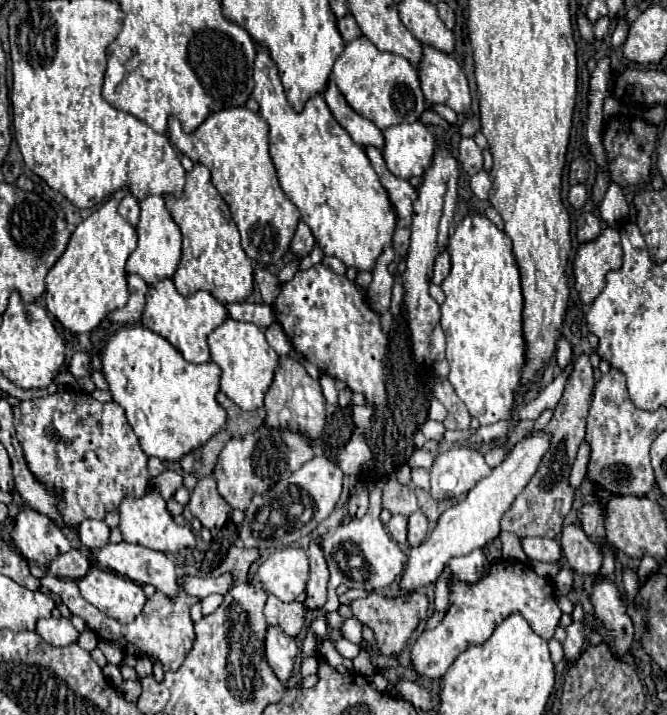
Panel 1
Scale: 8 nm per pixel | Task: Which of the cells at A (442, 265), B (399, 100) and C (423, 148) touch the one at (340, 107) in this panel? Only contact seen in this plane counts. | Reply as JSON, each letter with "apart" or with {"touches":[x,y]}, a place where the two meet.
{"A":"apart","B":{"touches":[351,106]},"C":{"touches":[383,138]}}

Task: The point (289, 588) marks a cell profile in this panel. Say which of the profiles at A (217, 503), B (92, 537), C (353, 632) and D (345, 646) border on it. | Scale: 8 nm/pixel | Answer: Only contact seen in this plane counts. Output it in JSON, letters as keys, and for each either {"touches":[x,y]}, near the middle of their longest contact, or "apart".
{"A":"apart","B":"apart","C":"apart","D":"apart"}

